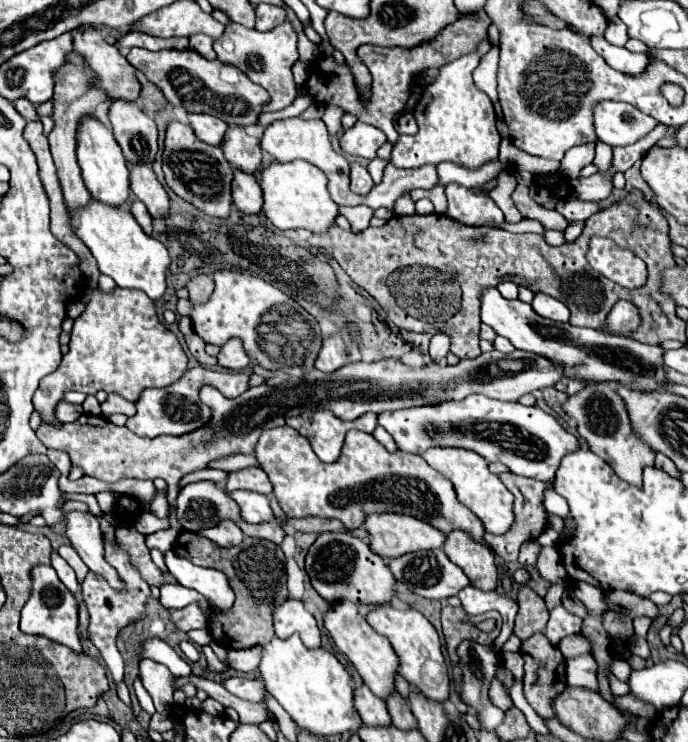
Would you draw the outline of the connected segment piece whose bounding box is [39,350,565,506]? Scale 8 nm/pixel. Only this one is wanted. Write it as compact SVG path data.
M491 350L487 354L481 354L481 356L473 358L473 360L459 360L457 366L439 366L439 364L431 362L431 364L421 366L421 368L409 368L399 360L387 358L387 360L379 360L379 362L371 362L371 364L367 364L367 362L345 364L345 368L339 368L337 372L329 372L329 374L319 372L319 370L311 370L301 380L295 380L291 384L281 384L281 386L263 384L263 386L251 388L249 392L241 394L235 400L227 400L213 386L203 386L201 388L201 400L207 406L211 406L213 418L201 430L195 430L195 432L185 434L185 436L141 438L141 436L133 434L127 426L115 426L115 424L107 422L101 416L87 416L87 414L83 414L73 424L63 424L61 428L55 428L55 426L49 426L49 424L41 424L39 436L41 436L41 442L45 446L65 450L69 454L71 462L81 464L81 468L85 470L87 476L93 476L93 478L99 478L99 480L105 480L105 482L117 482L121 478L139 478L139 480L163 478L167 482L167 486L169 486L169 504L173 506L175 496L179 492L181 476L185 476L185 474L189 474L193 470L205 468L215 458L227 458L231 454L253 454L261 430L283 426L285 418L289 418L289 416L297 416L297 414L303 414L303 412L309 412L309 410L331 410L341 420L355 420L355 418L359 418L361 414L367 414L367 412L381 414L381 412L387 412L387 410L413 408L413 406L421 406L421 404L439 404L439 402L447 402L447 400L463 400L469 394L483 394L487 398L515 402L523 394L541 390L545 386L553 386L555 382L561 382L561 380L565 380L565 378L563 378L563 370L559 366L551 364L549 360L545 360L541 356L533 356L533 354L519 352L519 350L513 350L511 354L503 354L503 352Z

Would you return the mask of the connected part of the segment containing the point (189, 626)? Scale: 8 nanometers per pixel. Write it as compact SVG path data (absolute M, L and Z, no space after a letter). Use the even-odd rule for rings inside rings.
M197 602L185 606L183 610L171 612L171 618L173 618L175 626L181 628L183 632L195 630L195 628L207 628L207 618L205 618L205 614Z

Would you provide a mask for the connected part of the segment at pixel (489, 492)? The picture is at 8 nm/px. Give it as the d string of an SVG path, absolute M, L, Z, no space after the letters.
M429 448L421 454L435 470L447 476L457 492L461 504L465 504L491 534L505 534L513 524L513 494L505 488L497 474L491 474L487 460L465 448Z

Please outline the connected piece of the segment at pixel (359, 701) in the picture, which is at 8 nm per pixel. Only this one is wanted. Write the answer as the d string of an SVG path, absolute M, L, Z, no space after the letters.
M365 684L353 690L353 702L355 702L355 710L359 712L363 724L367 726L389 726L391 724L391 716L387 712L385 700L377 698Z

